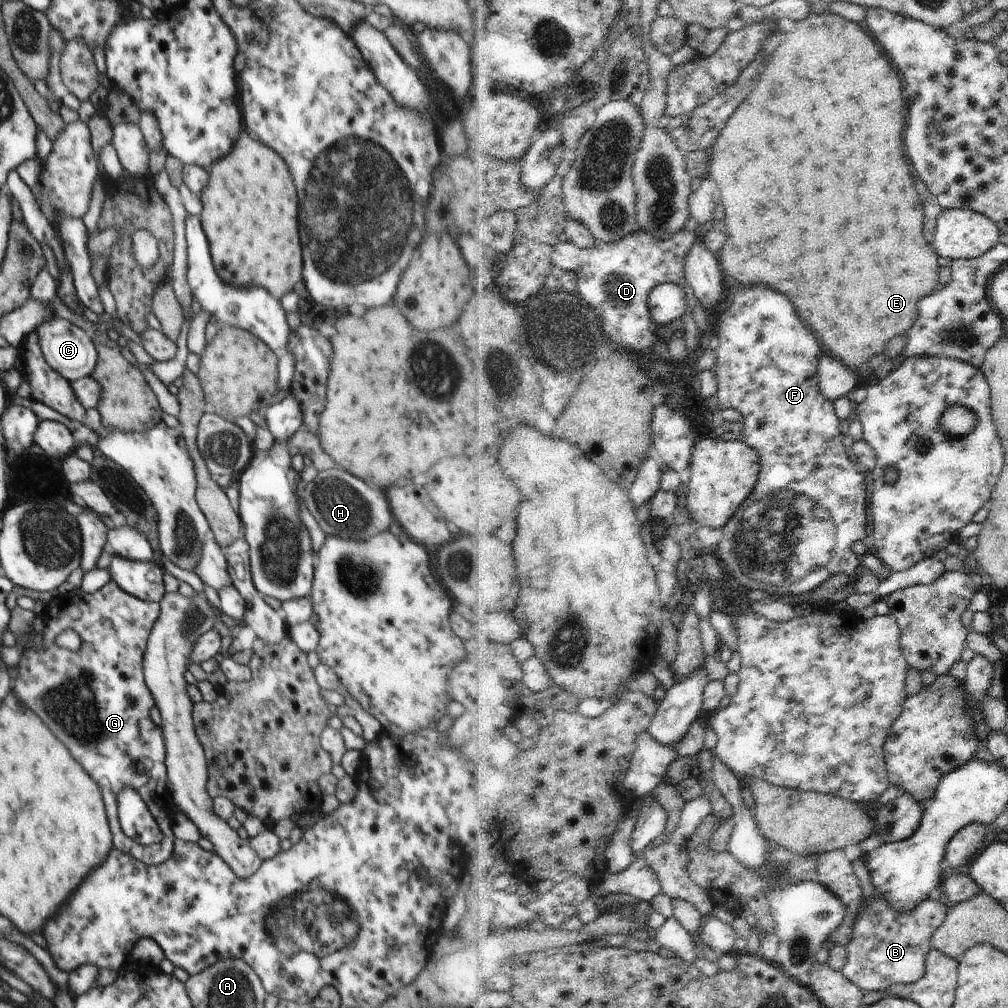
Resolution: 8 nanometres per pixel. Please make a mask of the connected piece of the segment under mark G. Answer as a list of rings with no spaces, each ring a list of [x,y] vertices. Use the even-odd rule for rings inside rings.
[[[113,581],[108,582],[94,594],[86,594],[81,590],[48,598],[46,610],[43,612],[45,628],[43,639],[39,645],[34,645],[22,651],[18,662],[18,678],[13,682],[14,696],[28,706],[48,728],[66,744],[74,760],[94,780],[100,790],[105,814],[113,837],[113,848],[125,853],[146,865],[160,865],[173,852],[175,837],[172,833],[173,814],[168,806],[169,797],[165,794],[167,769],[165,766],[165,743],[162,728],[156,726],[150,718],[150,711],[155,706],[154,698],[146,687],[143,676],[143,655],[152,628],[159,618],[158,603],[142,601],[123,592]],[[64,630],[74,630],[82,640],[78,652],[59,648],[55,638]],[[144,760],[150,765],[146,772],[137,772],[136,762]],[[125,788],[134,788],[147,804],[163,835],[161,842],[152,845],[140,845],[124,835],[117,818],[117,795]]]

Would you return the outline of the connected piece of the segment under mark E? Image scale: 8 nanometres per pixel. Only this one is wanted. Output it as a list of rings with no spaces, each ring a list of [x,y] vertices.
[[[833,12],[824,15],[814,13],[808,20],[801,21],[796,26],[798,30],[795,27],[794,32],[790,32],[788,42],[782,44],[766,72],[762,74],[758,90],[754,90],[748,100],[735,111],[734,118],[712,149],[708,176],[714,176],[718,180],[724,204],[728,204],[730,218],[730,240],[721,253],[720,260],[727,277],[740,280],[746,286],[752,286],[752,280],[754,284],[770,284],[772,288],[792,296],[792,300],[800,308],[800,316],[806,320],[806,324],[814,326],[814,332],[822,336],[822,342],[846,365],[860,371],[878,354],[883,354],[890,340],[900,334],[906,335],[917,324],[918,300],[932,294],[938,284],[938,256],[924,240],[924,208],[918,198],[912,168],[904,156],[907,96],[904,96],[904,80],[894,61],[872,36],[872,32],[866,31],[862,24]]]

